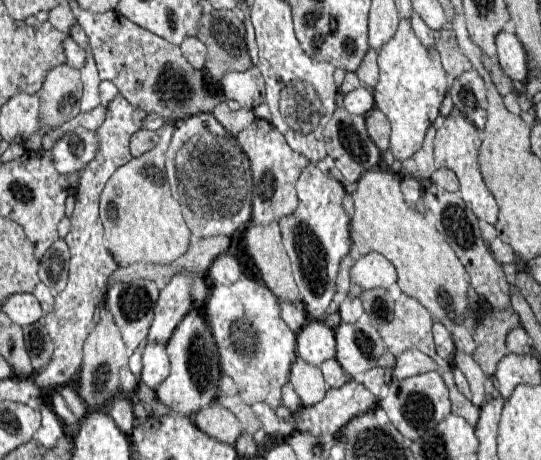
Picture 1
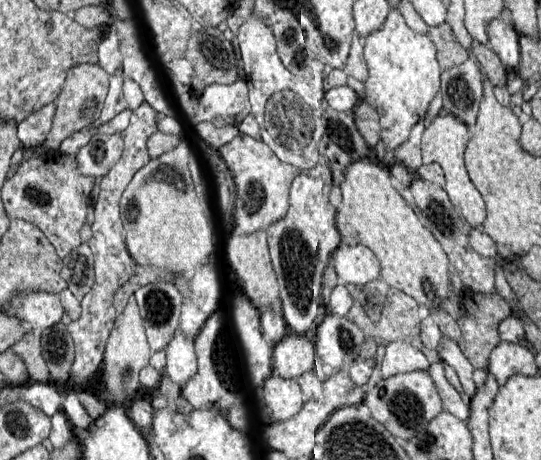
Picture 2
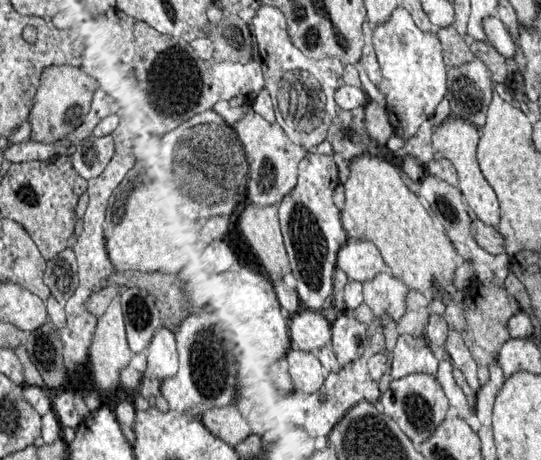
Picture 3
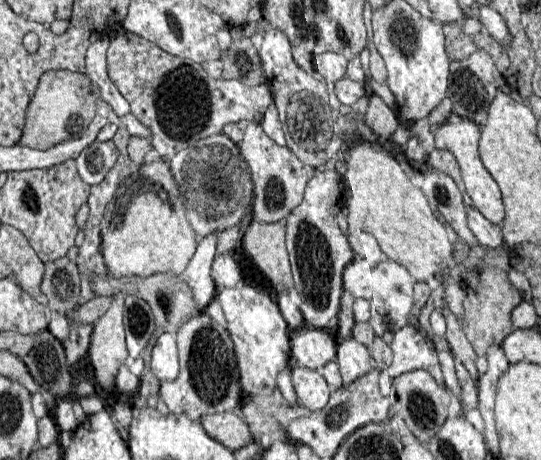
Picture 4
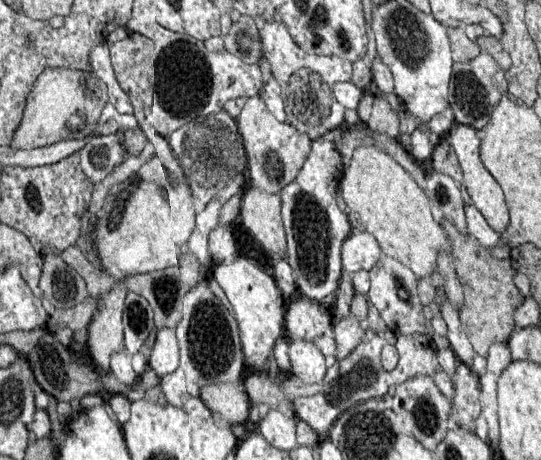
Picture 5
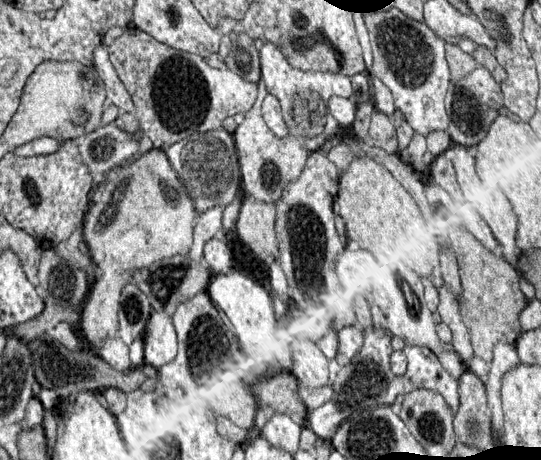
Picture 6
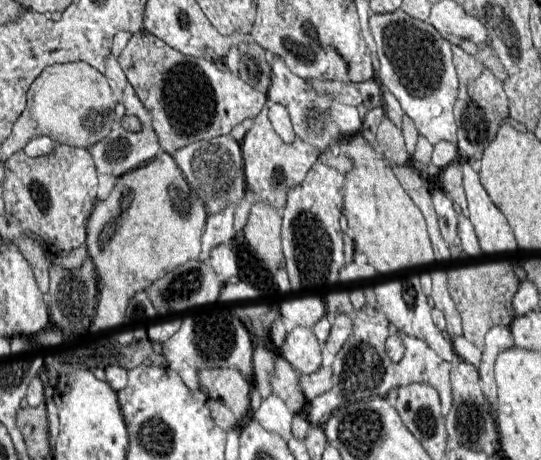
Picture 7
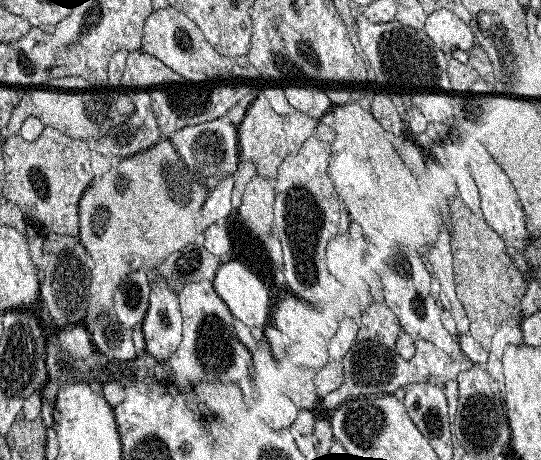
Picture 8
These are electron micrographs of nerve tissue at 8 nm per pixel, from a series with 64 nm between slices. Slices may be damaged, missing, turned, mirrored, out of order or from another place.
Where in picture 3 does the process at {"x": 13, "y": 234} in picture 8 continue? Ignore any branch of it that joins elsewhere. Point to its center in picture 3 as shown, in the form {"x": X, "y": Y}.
{"x": 6, "y": 303}

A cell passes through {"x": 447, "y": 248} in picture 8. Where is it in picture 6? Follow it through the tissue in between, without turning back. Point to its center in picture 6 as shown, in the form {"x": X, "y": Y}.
{"x": 449, "y": 308}

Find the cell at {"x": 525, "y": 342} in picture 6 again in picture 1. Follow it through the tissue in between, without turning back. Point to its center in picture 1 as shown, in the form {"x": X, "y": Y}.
{"x": 515, "y": 369}

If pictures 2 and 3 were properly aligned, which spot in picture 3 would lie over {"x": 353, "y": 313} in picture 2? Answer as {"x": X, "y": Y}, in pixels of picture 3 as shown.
{"x": 363, "y": 311}

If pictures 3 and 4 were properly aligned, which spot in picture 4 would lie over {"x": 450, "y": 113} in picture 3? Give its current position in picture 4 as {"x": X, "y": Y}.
{"x": 452, "y": 106}

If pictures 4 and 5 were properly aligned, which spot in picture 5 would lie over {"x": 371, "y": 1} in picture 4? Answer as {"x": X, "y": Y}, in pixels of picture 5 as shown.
{"x": 373, "y": 4}

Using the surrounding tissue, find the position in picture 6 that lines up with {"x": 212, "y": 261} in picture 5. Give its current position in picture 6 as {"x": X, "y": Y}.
{"x": 207, "y": 276}

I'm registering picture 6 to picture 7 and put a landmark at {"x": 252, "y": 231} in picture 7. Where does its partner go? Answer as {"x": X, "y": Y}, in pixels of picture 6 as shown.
{"x": 245, "y": 221}

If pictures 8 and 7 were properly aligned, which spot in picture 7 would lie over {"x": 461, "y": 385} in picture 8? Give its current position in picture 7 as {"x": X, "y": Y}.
{"x": 454, "y": 385}

